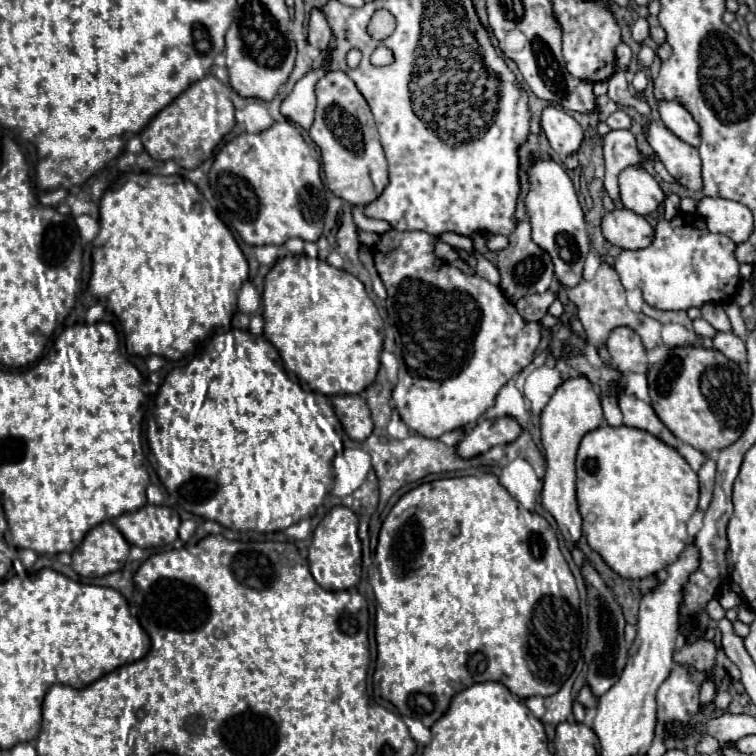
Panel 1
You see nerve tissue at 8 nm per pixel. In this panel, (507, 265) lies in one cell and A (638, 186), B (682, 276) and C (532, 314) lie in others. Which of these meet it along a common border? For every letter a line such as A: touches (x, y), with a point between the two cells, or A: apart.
A: apart
B: apart
C: touches (532, 294)

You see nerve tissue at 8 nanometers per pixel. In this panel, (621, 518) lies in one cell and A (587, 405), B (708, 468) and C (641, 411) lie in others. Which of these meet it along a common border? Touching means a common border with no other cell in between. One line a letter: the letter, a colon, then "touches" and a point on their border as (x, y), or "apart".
A: touches (575, 478)
B: touches (699, 491)
C: touches (652, 435)

